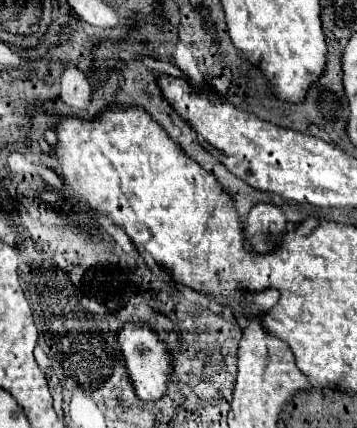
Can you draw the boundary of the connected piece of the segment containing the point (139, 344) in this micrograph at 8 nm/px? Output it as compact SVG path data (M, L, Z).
M123 323L123 327L115 333L117 343L121 347L121 357L125 363L125 371L127 377L133 385L133 393L139 401L143 403L151 403L161 399L167 393L167 383L173 371L173 353L169 351L167 343L163 339L159 339L157 331L149 325L149 323Z

